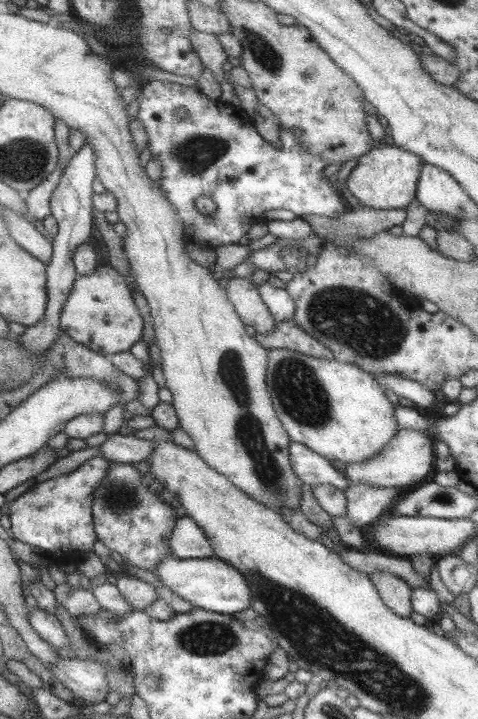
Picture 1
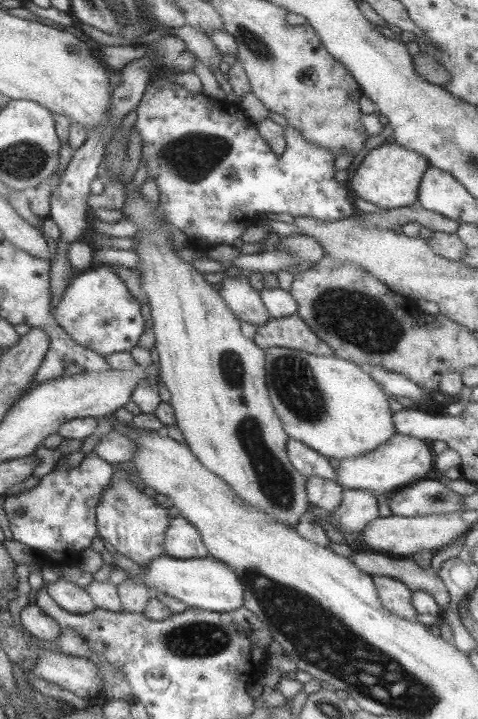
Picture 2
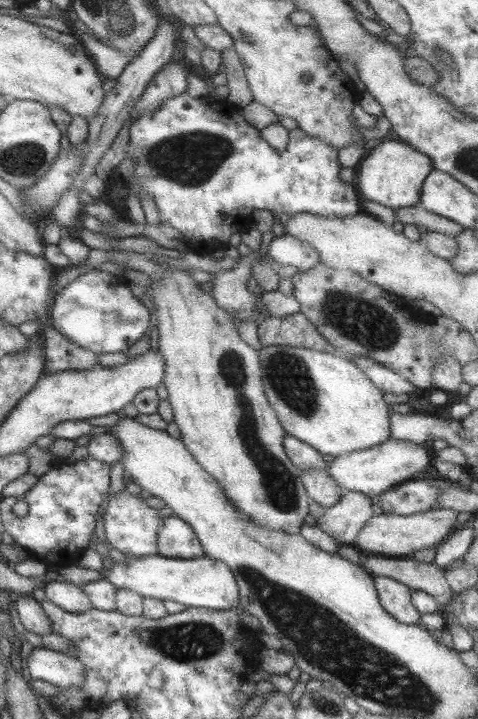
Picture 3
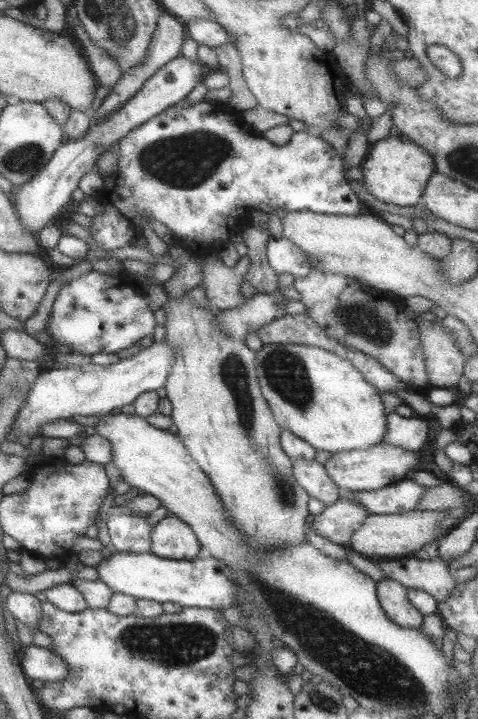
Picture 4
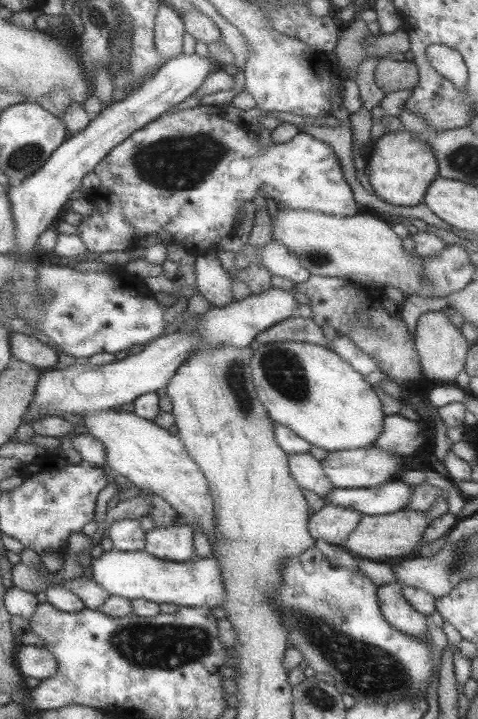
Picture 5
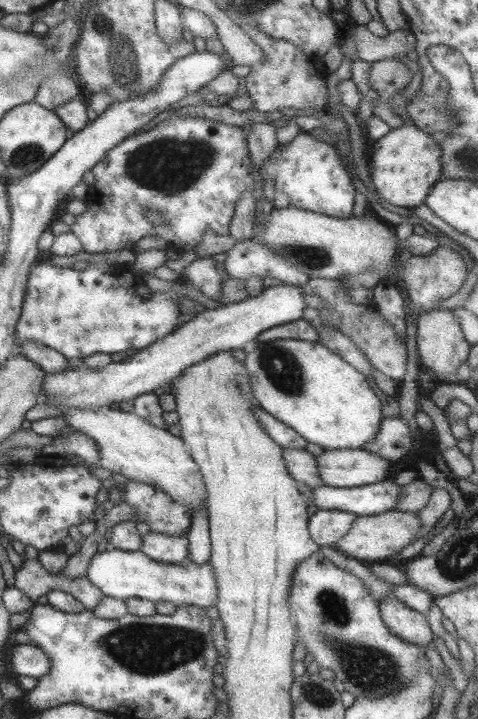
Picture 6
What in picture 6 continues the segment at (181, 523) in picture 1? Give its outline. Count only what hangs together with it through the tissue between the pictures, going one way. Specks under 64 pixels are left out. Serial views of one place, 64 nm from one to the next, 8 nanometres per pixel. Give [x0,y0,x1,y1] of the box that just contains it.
[139,532,187,565]

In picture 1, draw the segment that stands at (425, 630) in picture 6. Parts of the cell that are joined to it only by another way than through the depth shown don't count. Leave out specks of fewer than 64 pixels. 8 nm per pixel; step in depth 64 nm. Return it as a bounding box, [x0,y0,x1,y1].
[368,572,412,618]

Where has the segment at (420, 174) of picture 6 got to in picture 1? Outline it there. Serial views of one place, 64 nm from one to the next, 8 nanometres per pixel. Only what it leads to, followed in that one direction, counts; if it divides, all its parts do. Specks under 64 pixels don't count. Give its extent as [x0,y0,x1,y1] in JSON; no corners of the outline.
[345,144,425,208]

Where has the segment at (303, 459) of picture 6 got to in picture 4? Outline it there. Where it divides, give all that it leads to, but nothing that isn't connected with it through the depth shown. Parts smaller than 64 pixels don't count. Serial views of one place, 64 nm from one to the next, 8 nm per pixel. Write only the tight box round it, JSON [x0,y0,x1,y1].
[292,460,340,506]

